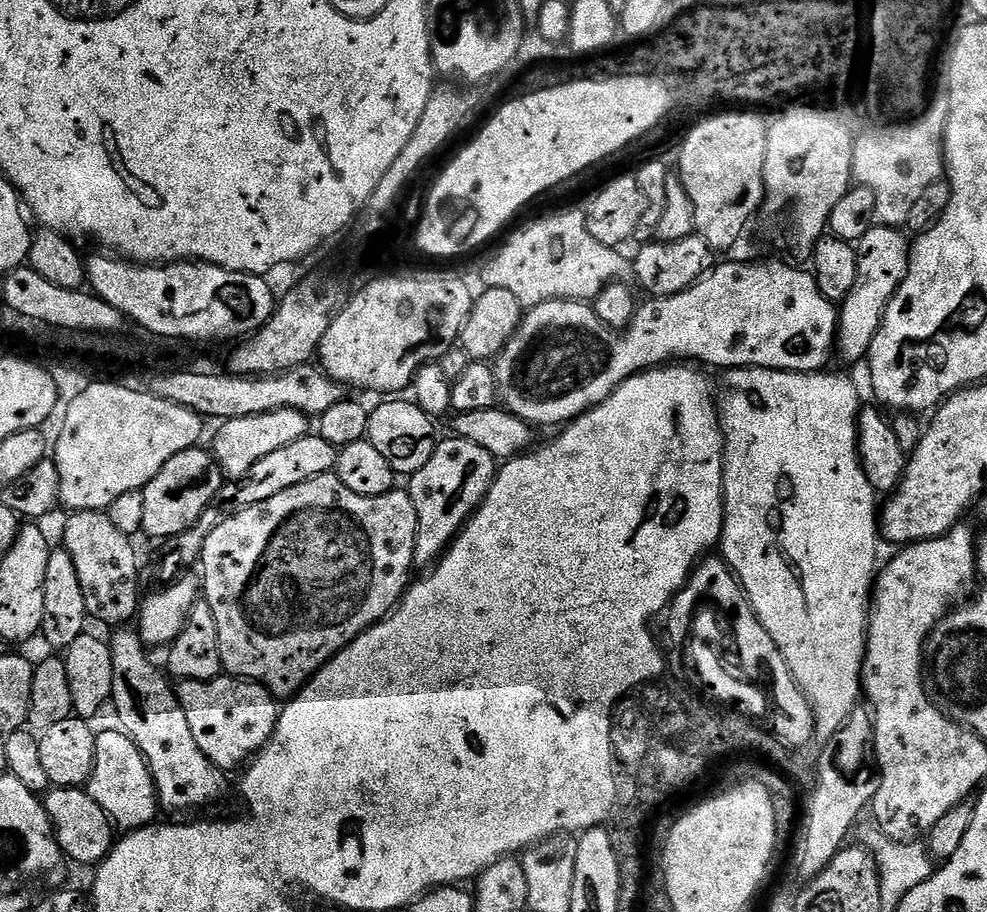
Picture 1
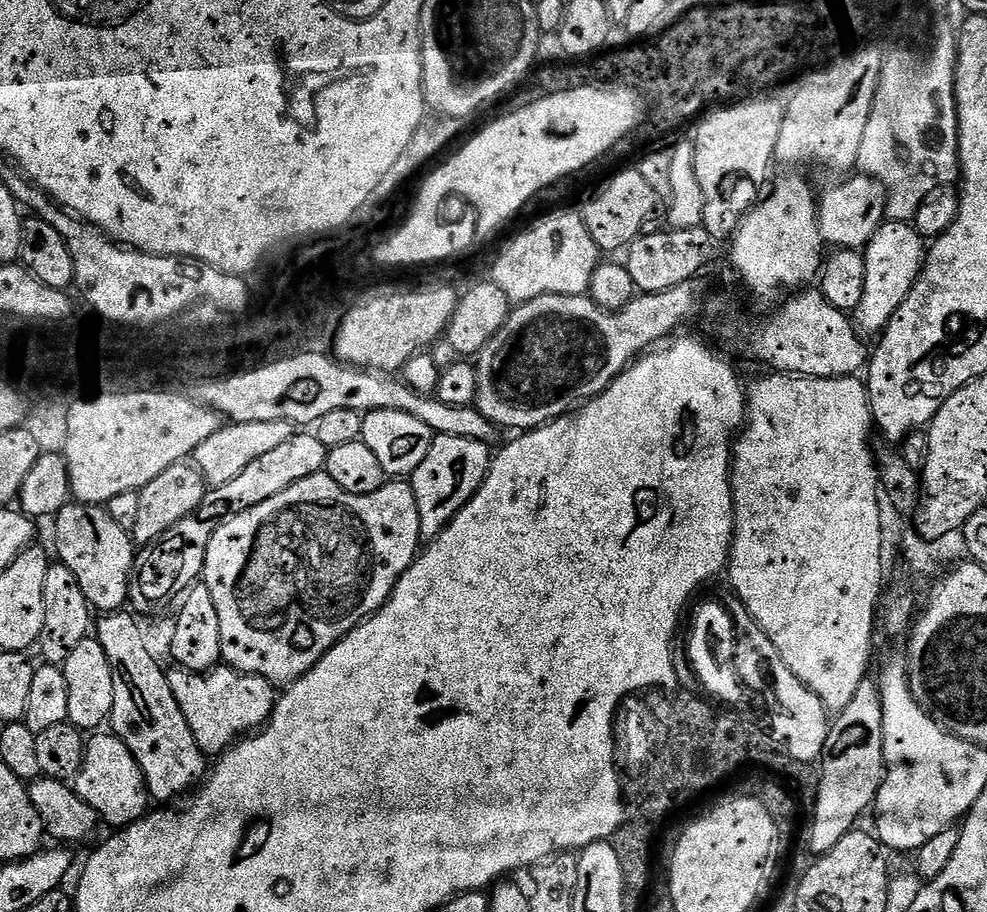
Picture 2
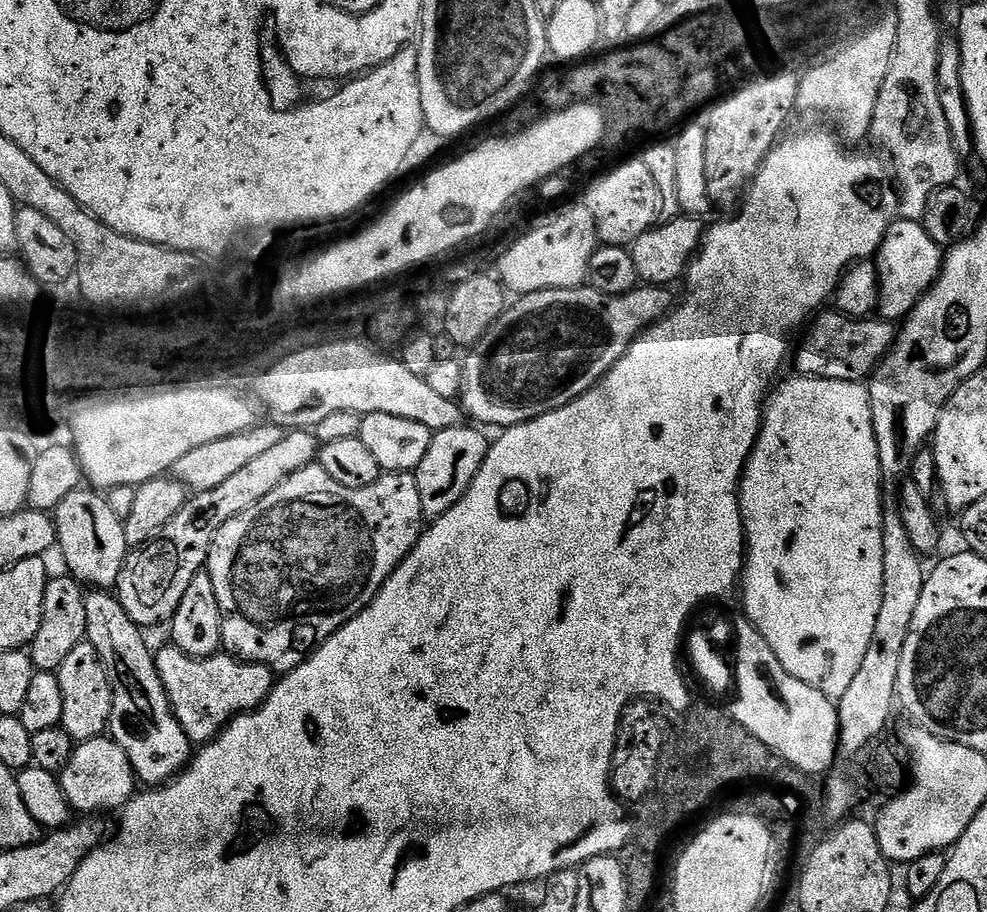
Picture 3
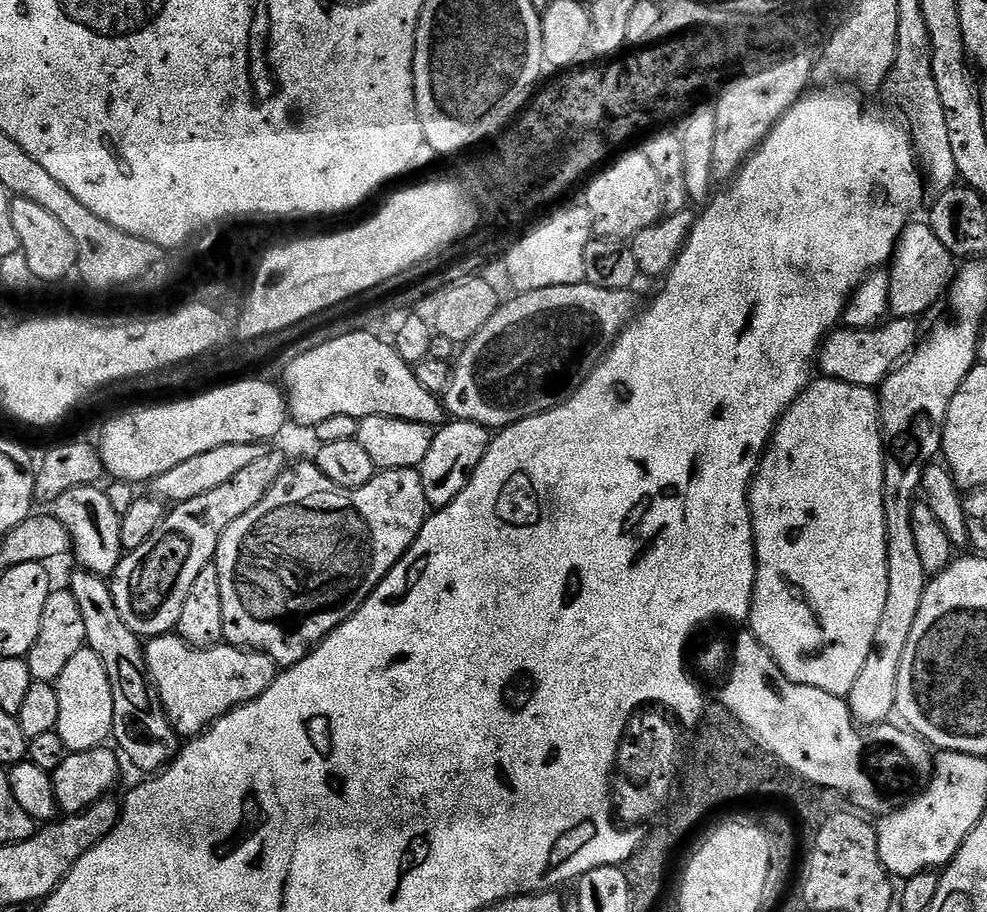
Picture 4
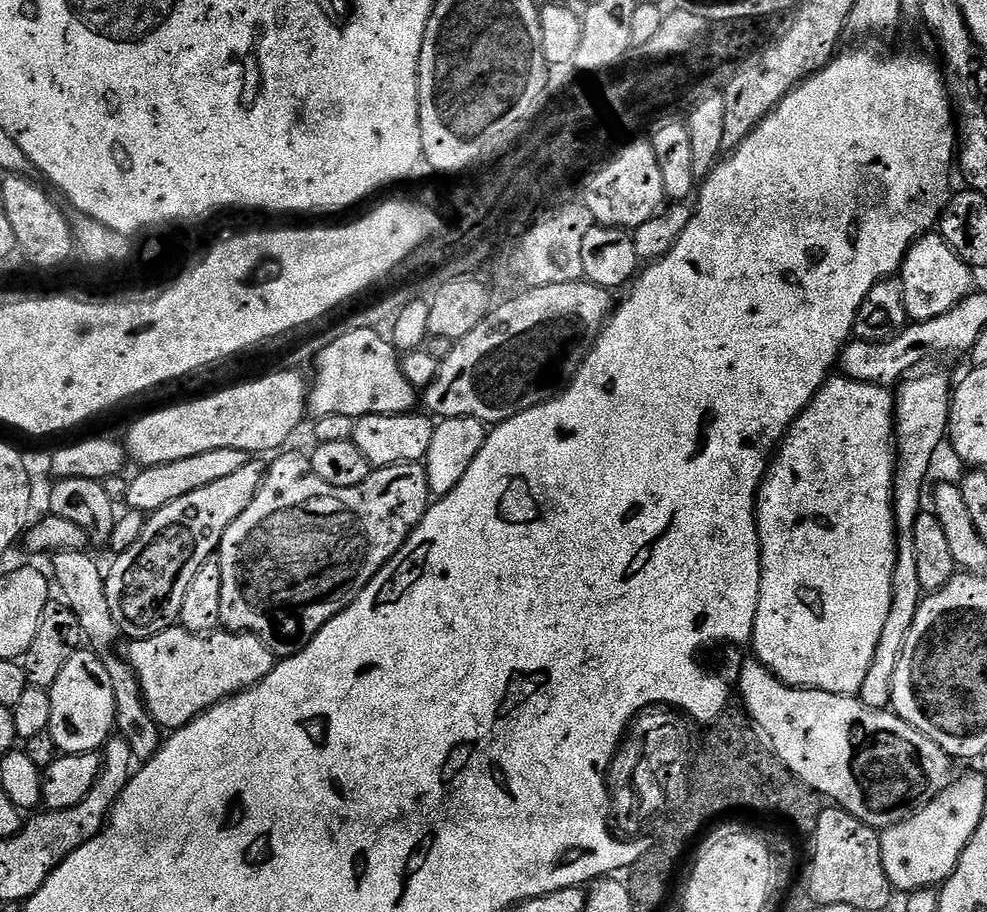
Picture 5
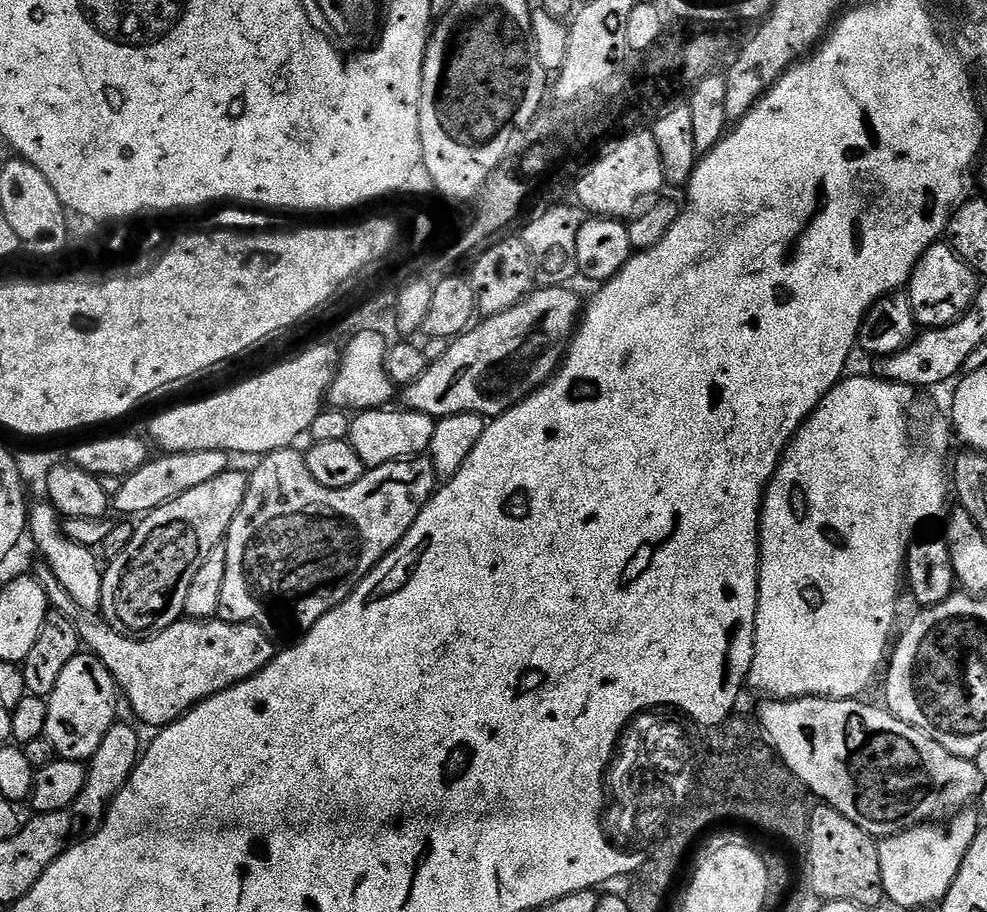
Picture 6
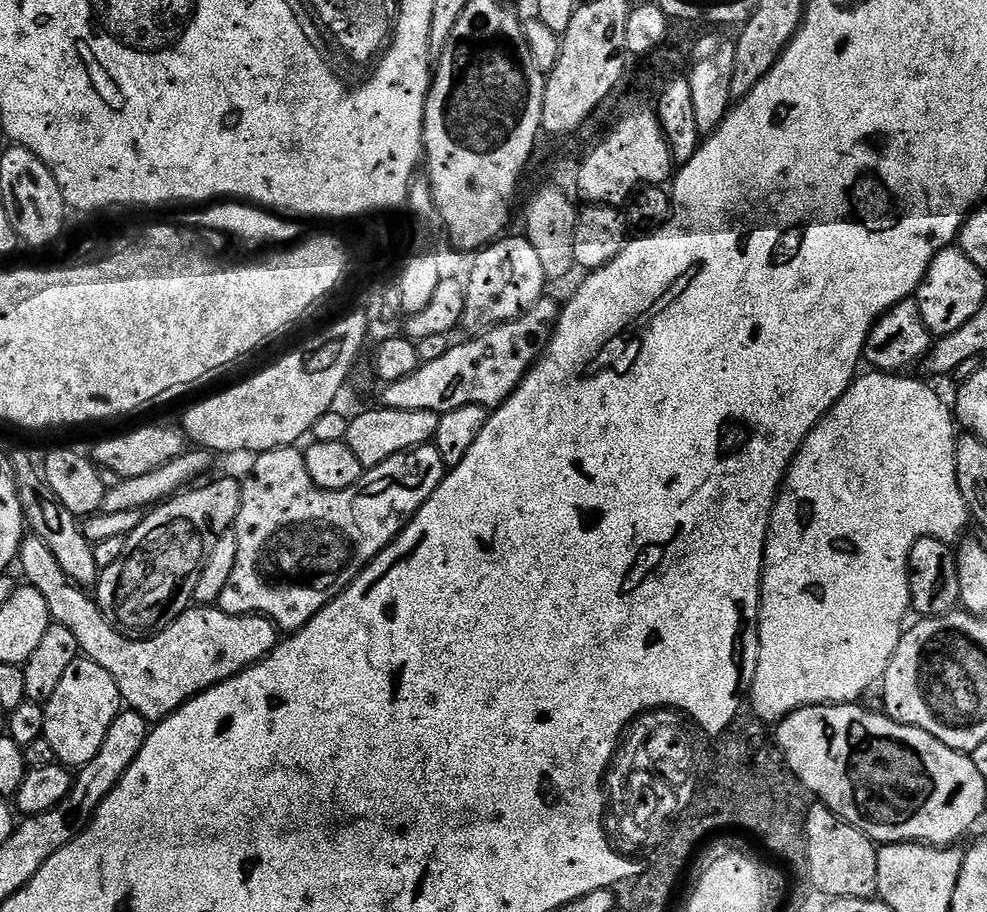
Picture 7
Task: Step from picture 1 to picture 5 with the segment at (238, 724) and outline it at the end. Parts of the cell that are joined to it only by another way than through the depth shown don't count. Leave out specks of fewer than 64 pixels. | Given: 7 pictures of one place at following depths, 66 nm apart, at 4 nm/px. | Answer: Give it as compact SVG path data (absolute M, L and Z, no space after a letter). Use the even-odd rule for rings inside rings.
M173 626L127 646L126 659L136 672L144 705L162 730L185 728L206 709L262 682L278 663L270 646L249 632L217 630L199 636Z

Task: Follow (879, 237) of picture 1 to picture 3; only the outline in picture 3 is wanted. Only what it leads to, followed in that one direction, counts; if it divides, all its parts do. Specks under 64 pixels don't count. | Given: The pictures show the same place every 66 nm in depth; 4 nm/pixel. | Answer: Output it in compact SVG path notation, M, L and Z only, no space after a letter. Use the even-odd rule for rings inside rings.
M897 218L874 257L876 273L880 279L879 315L893 322L907 318L917 302L932 288L933 282L940 277L944 257L941 245L936 244L930 234L926 234L921 221Z

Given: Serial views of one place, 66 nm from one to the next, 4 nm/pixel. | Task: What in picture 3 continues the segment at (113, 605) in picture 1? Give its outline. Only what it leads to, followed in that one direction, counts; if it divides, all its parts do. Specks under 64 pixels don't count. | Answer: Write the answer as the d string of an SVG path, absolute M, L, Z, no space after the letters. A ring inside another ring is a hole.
M77 490L66 494L56 507L56 542L72 579L92 590L112 590L120 580L130 555L124 521L110 510L110 502L99 491Z

